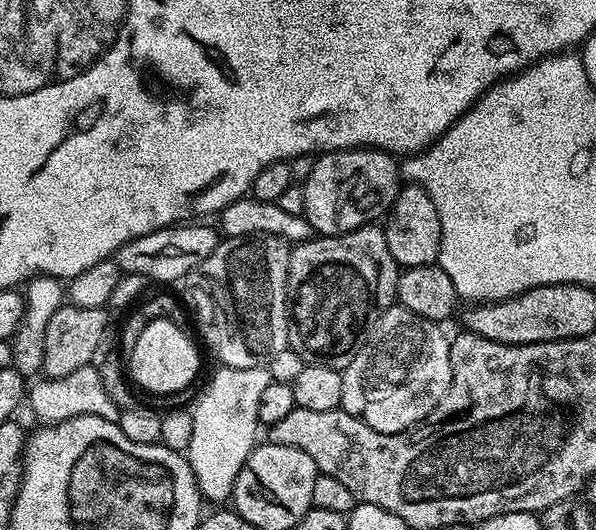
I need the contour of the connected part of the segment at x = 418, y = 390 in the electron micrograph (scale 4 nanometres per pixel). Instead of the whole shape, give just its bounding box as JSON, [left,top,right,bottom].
[340,303,452,433]

